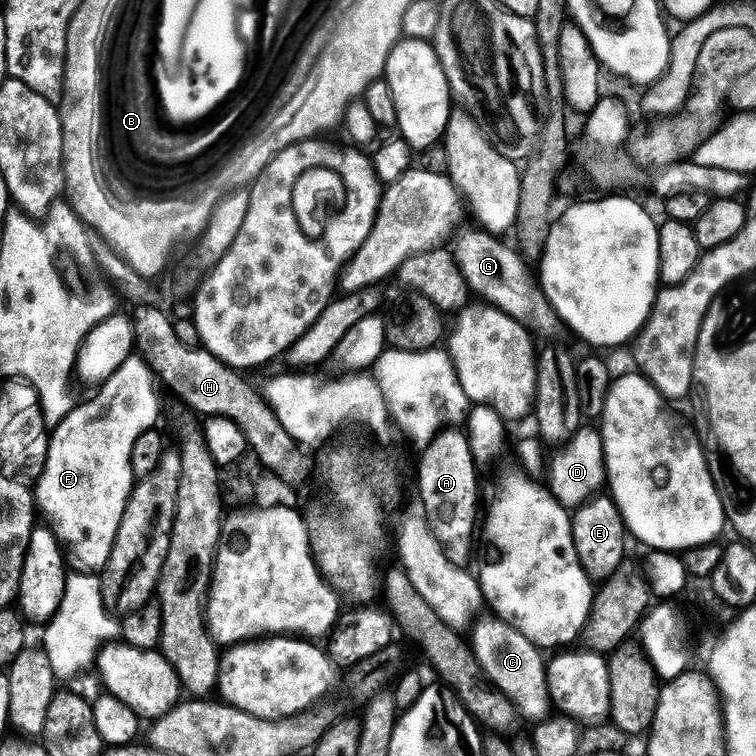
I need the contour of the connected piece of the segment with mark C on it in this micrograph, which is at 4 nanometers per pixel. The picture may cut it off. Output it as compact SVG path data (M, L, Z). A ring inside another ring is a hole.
M481 615L470 628L470 647L485 677L493 689L503 692L512 700L523 719L525 716L531 722L536 722L547 717L554 705L552 697L548 695L548 670L545 657L540 657L543 656L541 649L529 642L514 625L495 615L487 615Z

